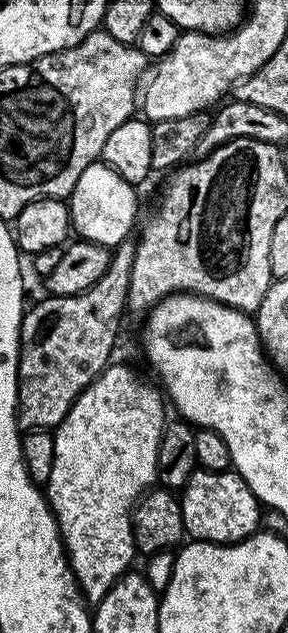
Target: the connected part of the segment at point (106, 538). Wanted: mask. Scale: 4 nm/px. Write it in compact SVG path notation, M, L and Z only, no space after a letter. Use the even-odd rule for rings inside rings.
M111 362L78 395L72 410L68 410L58 427L53 429L56 462L52 462L52 474L44 486L44 495L58 520L62 544L74 577L78 579L78 587L94 606L104 598L104 594L108 594L108 590L112 590L124 573L131 571L133 564L130 563L136 557L132 523L134 506L157 481L160 438L168 423L163 393L155 388L145 384L128 365Z

